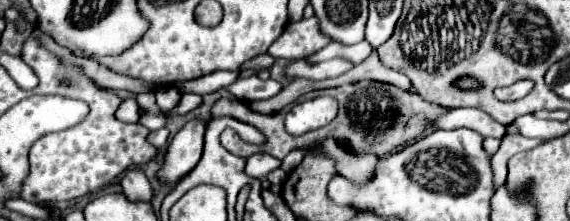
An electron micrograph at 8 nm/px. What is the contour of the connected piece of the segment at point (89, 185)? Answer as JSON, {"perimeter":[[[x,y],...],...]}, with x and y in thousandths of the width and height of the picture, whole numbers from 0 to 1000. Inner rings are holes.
{"perimeter":[[[51,163],[37,217],[37,262],[44,290],[58,308],[58,326],[68,344],[72,425],[100,425],[114,443],[146,452],[156,471],[156,516],[146,552],[135,570],[82,606],[75,643],[61,643],[51,688],[51,796],[37,833],[37,896],[58,923],[72,914],[107,914],[107,905],[128,905],[142,896],[156,869],[170,869],[195,833],[209,787],[216,787],[226,751],[251,751],[265,733],[275,706],[275,670],[258,643],[258,615],[265,588],[258,588],[251,561],[219,561],[202,534],[202,507],[212,471],[212,443],[191,407],[181,407],[167,380],[163,353],[156,353],[139,299],[111,281],[104,253],[86,235],[65,163]],[[121,353],[128,362],[125,389],[111,389],[107,371]]]}

